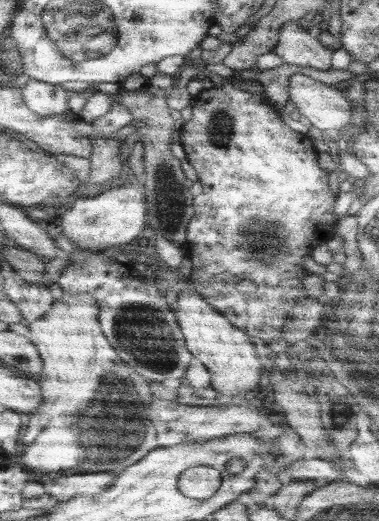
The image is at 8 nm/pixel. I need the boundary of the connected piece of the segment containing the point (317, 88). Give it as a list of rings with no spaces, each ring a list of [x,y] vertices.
[[[295,73],[288,78],[288,97],[298,113],[308,119],[308,123],[318,130],[332,129],[339,134],[345,133],[352,126],[352,104],[346,99],[345,92],[332,85],[316,81],[306,75]]]

